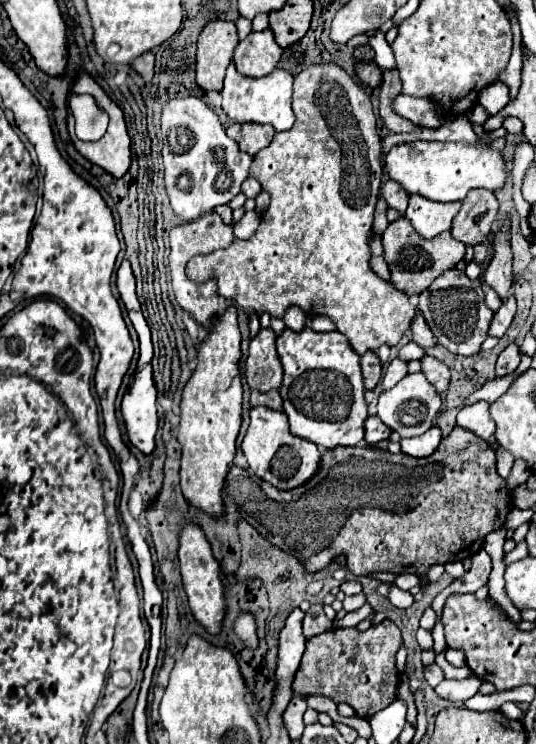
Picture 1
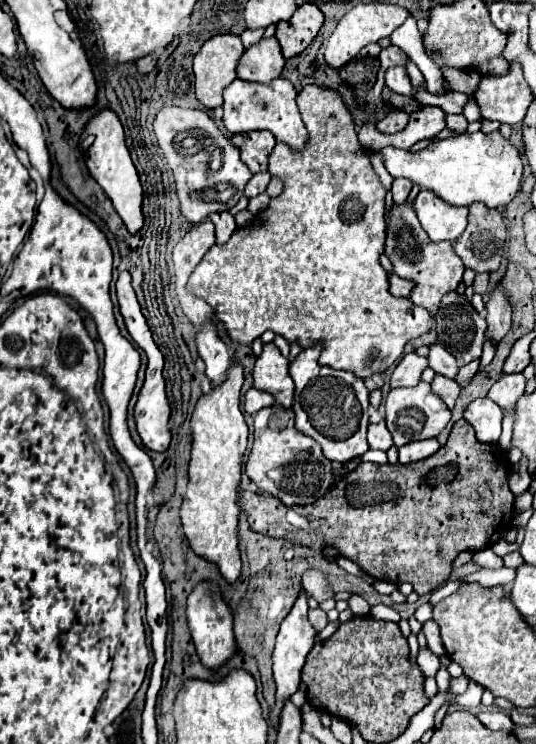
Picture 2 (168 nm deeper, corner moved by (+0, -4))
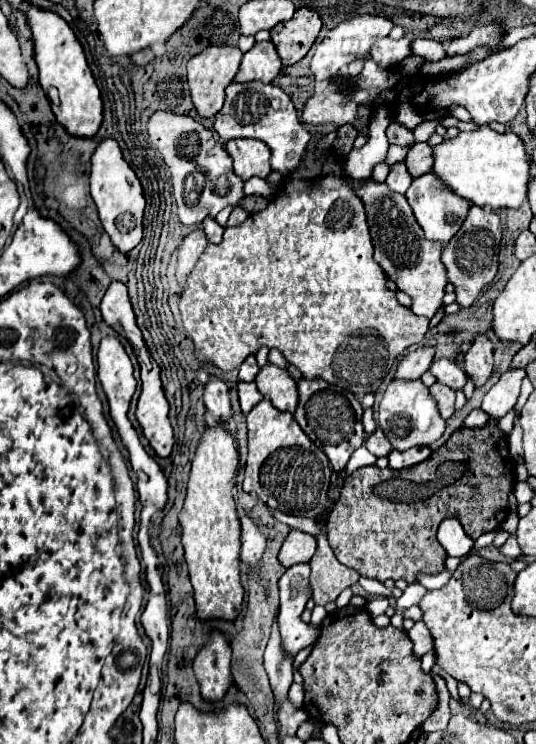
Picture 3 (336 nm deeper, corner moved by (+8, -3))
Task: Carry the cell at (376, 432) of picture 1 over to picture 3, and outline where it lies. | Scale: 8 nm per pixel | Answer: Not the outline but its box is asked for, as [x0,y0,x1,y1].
[365,427,391,457]

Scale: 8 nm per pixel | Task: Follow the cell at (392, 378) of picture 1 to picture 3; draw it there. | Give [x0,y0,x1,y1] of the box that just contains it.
[395,347,435,381]

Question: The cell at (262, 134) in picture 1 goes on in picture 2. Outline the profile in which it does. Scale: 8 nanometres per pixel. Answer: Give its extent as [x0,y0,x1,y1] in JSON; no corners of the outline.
[231,132,275,174]

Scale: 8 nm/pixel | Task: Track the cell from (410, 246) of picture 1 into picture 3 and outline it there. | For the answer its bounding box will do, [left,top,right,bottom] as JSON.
[359,179,449,319]

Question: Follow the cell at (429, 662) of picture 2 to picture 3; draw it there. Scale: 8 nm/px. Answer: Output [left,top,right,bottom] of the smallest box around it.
[407,621,433,659]

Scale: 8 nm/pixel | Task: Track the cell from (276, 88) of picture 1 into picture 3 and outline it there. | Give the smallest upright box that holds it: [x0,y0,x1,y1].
[213,81,311,173]

